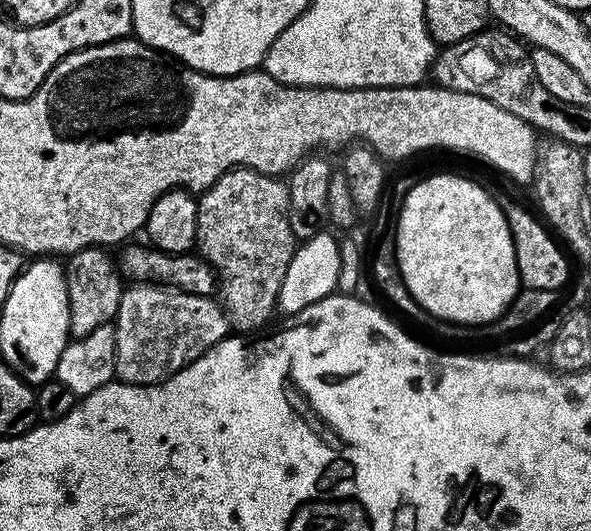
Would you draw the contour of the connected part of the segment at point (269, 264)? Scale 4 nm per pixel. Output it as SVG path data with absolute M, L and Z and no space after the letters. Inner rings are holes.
M233 168L201 193L196 217L196 248L217 273L221 307L239 333L250 334L275 314L286 270L298 247L290 229L288 187L277 177Z

